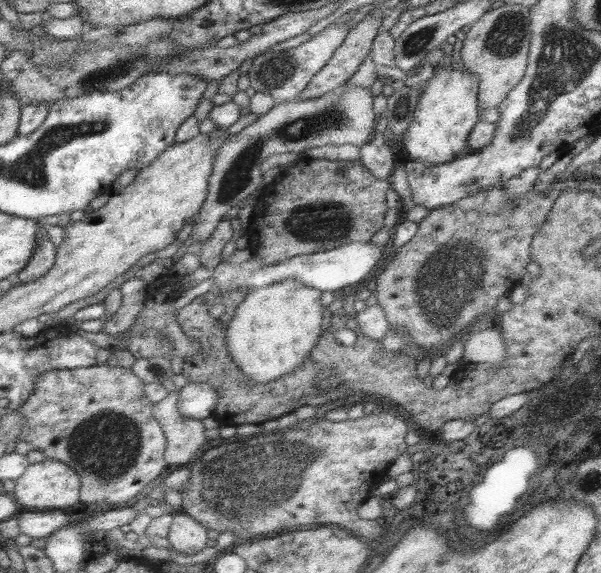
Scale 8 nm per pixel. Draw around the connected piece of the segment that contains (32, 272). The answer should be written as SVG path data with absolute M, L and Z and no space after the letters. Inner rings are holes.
M39 226L35 233L35 246L33 246L28 262L21 267L17 274L17 282L28 282L42 276L54 264L56 246L49 241L44 226Z

